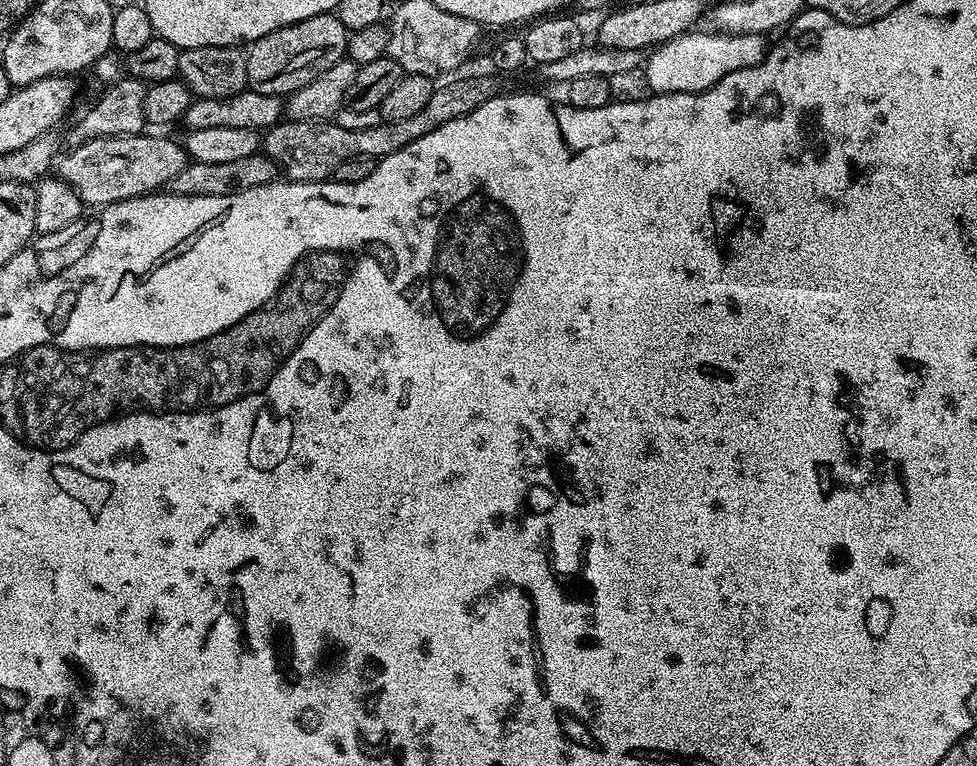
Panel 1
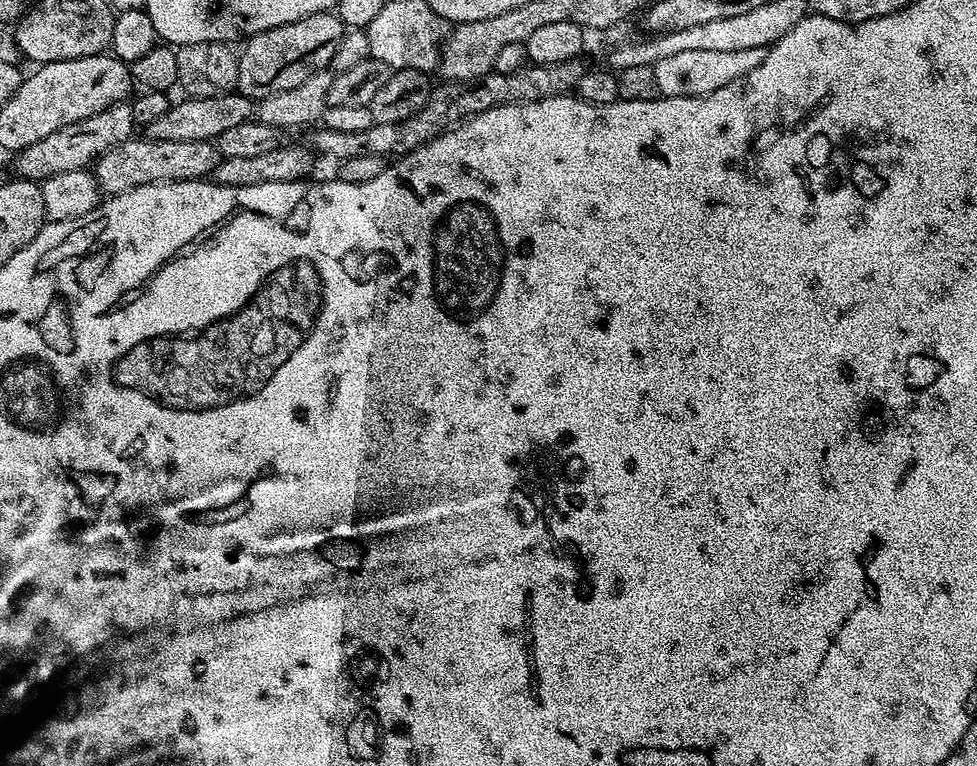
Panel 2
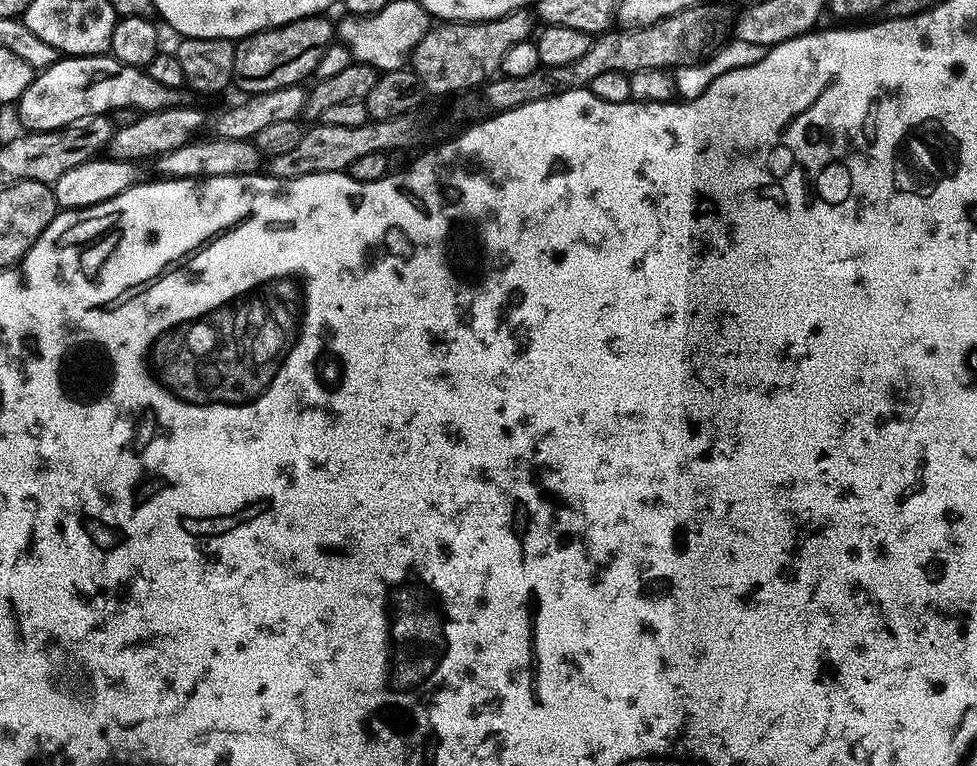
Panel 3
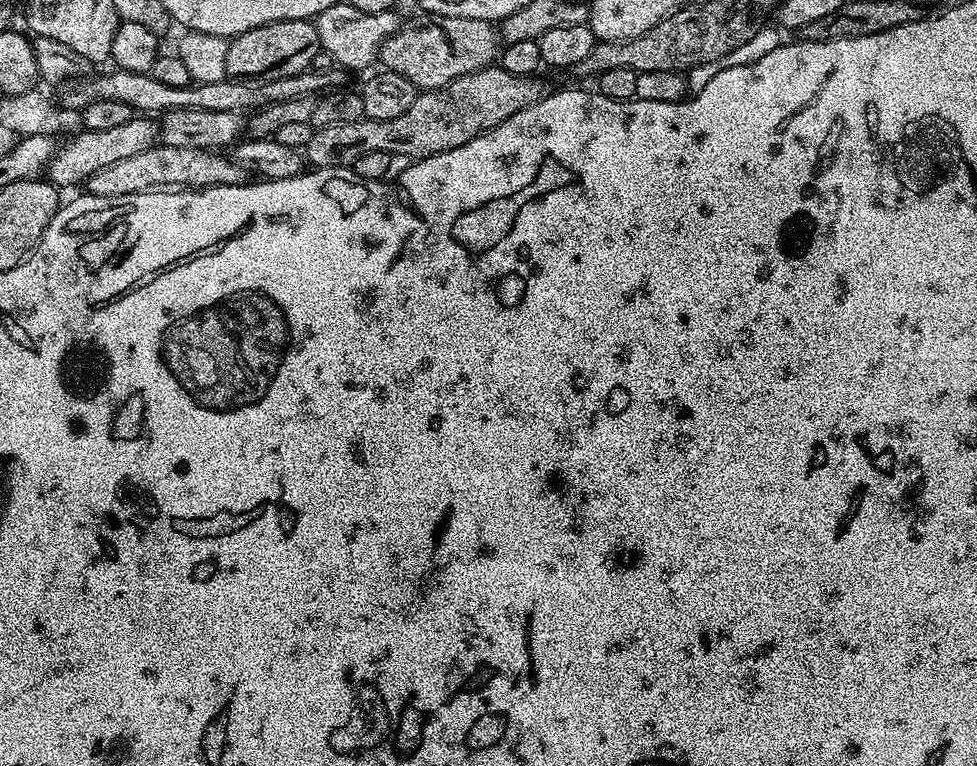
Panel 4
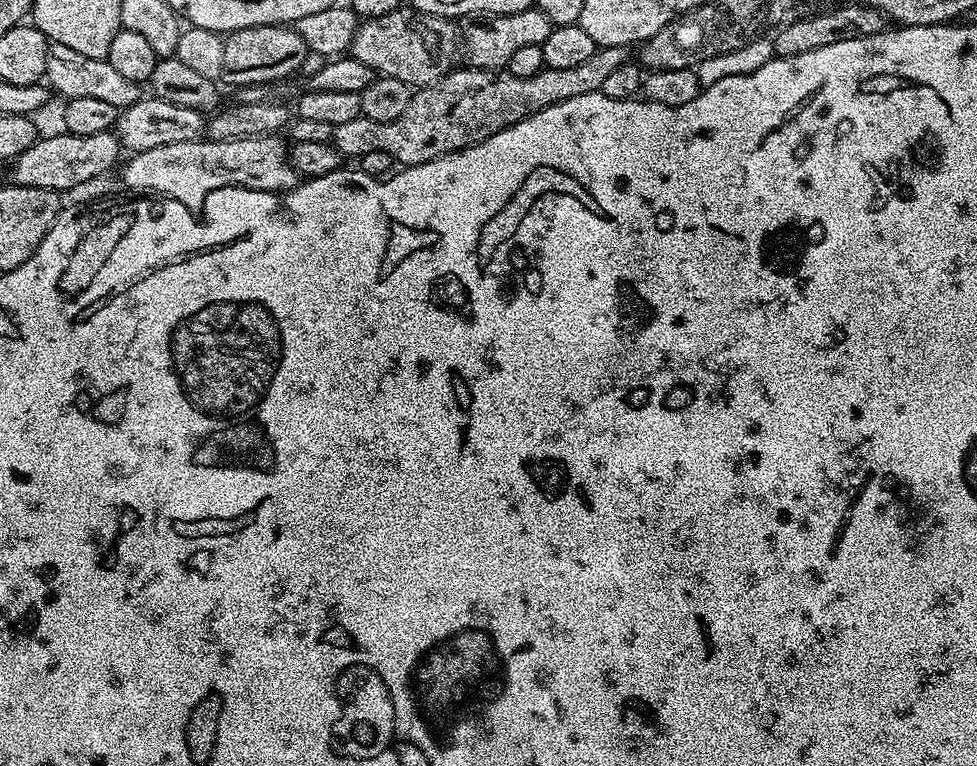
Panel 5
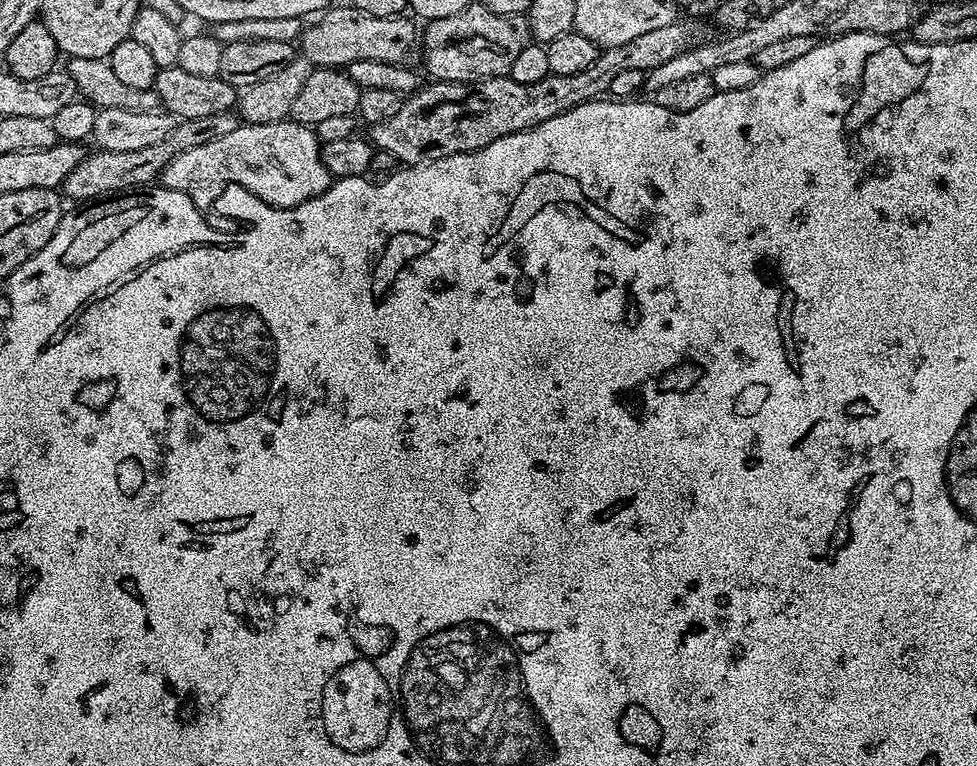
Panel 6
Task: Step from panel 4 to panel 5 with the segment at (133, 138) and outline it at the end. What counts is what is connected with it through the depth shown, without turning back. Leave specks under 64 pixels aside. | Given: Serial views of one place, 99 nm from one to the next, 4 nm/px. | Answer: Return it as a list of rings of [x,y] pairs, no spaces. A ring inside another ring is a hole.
[[[115,131],[102,134],[64,132],[58,137],[37,138],[34,146],[30,146],[30,150],[22,153],[11,165],[11,183],[17,188],[41,188],[67,194],[75,184],[88,184],[95,176],[110,171],[112,167],[115,169],[120,155],[122,149]]]

